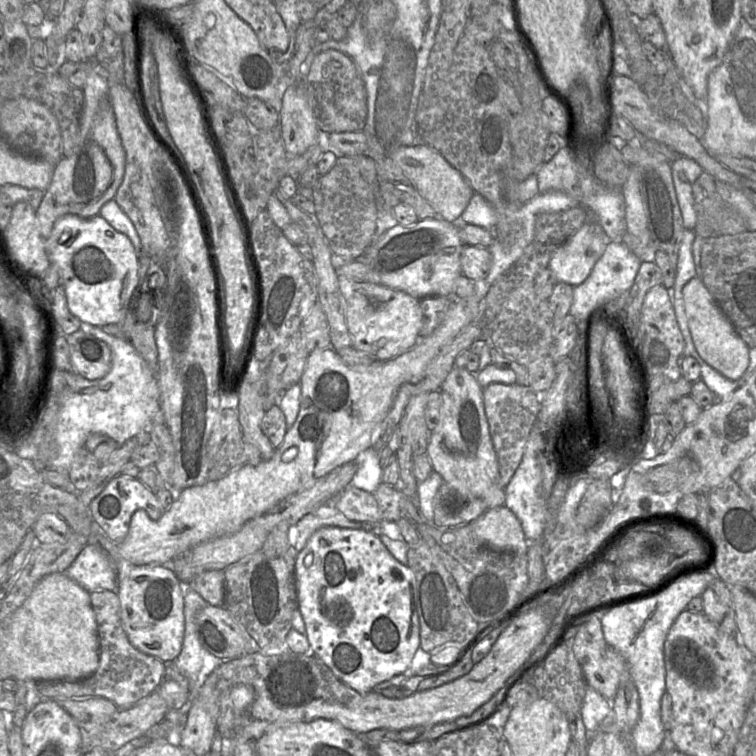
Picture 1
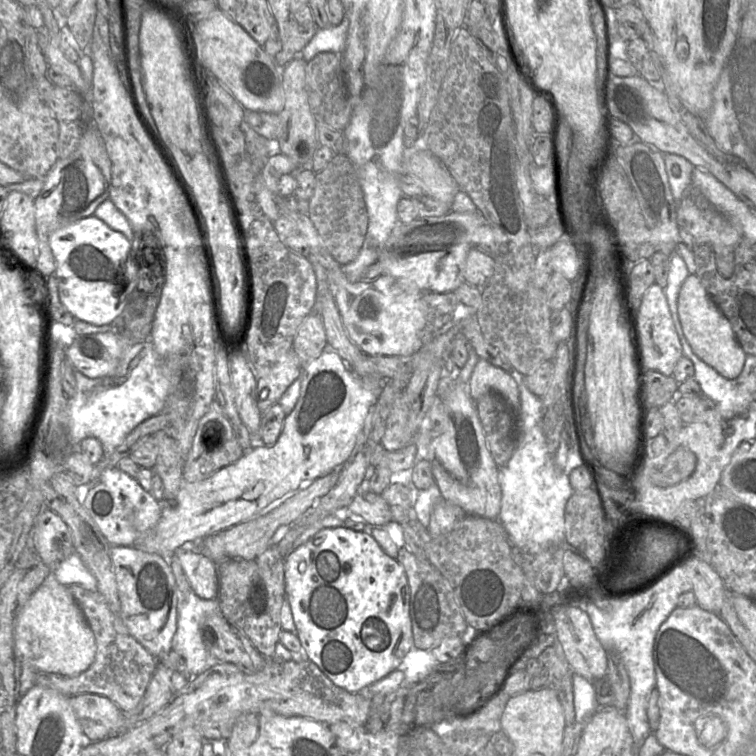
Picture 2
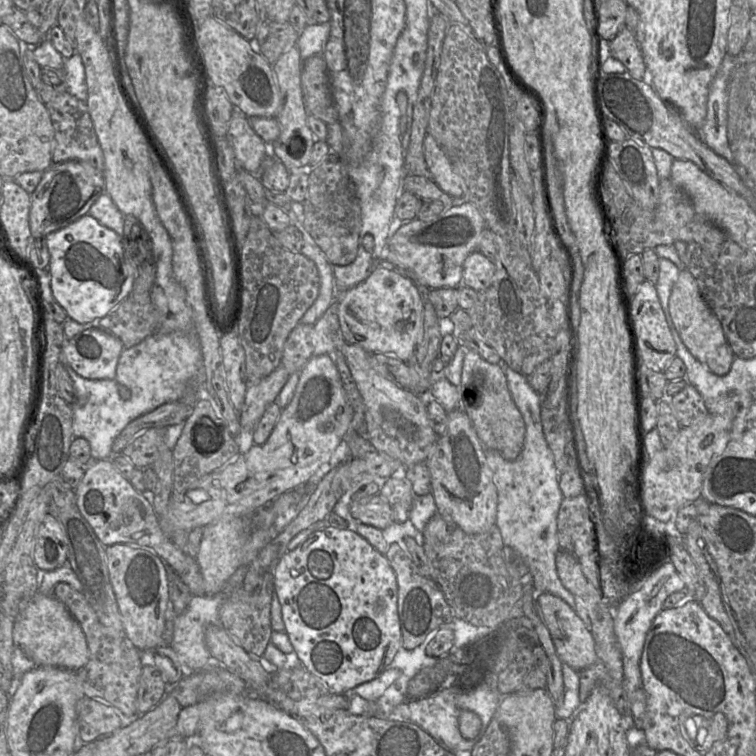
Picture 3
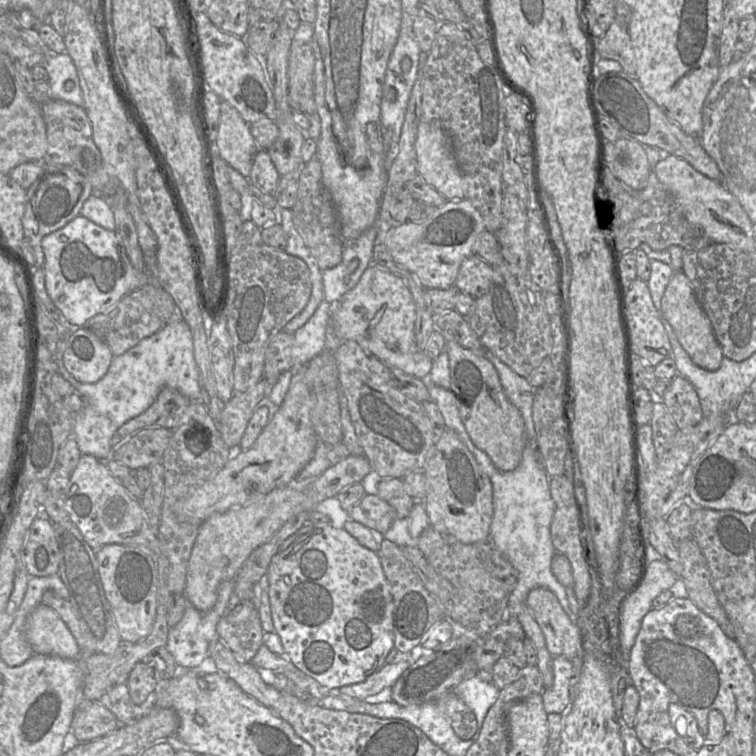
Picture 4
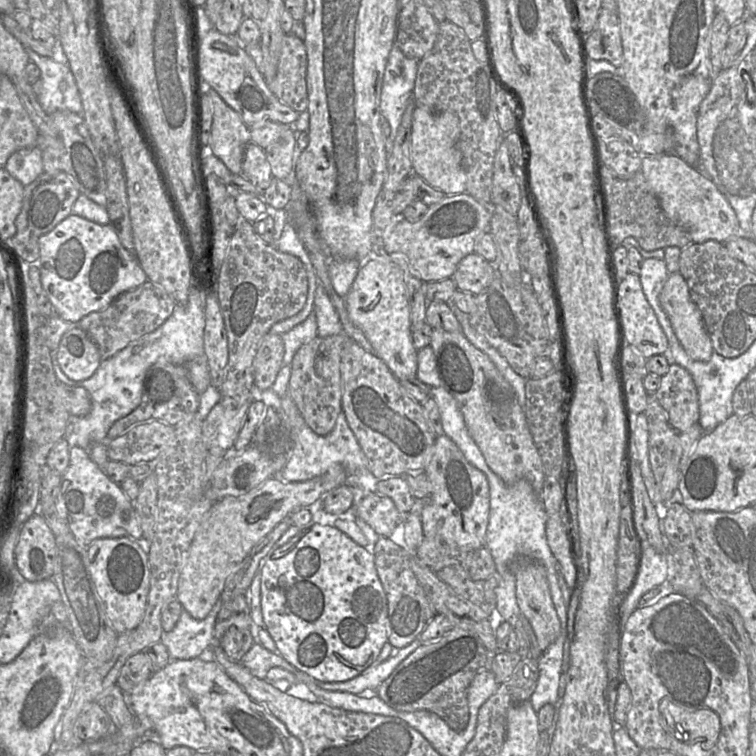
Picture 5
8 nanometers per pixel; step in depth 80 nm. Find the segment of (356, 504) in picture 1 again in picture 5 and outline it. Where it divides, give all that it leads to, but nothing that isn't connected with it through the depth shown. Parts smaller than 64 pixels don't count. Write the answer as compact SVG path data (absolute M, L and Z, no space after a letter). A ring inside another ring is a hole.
M371 493L364 496L356 507L356 515L365 521L377 534L388 537L403 521L403 515L394 502L385 495Z

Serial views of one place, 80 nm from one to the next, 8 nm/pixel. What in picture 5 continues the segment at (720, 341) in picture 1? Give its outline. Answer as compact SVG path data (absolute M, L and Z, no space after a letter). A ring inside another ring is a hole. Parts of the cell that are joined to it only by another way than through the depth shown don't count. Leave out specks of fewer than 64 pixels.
M681 273L669 275L660 293L660 303L688 355L697 361L708 361L714 353L711 338Z

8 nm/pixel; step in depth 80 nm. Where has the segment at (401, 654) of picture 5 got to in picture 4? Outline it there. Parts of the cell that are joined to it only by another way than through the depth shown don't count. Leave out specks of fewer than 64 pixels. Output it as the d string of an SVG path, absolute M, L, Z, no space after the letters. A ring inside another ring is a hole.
M406 661L385 664L364 681L330 689L329 694L344 694L363 700L367 696L380 692L385 687L391 687L409 666L409 663Z

